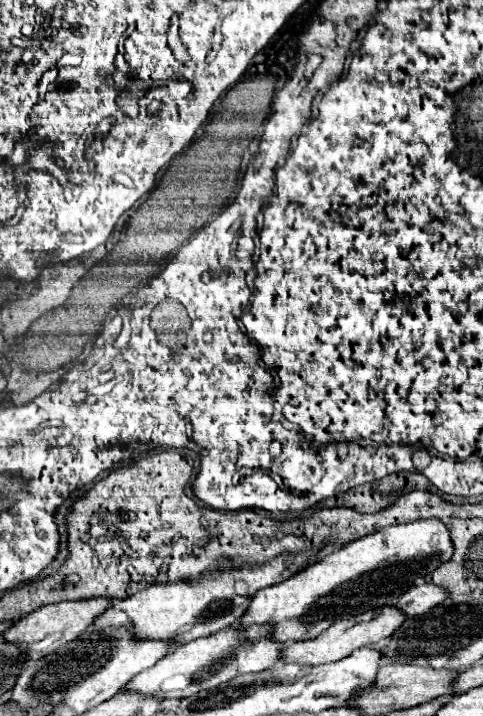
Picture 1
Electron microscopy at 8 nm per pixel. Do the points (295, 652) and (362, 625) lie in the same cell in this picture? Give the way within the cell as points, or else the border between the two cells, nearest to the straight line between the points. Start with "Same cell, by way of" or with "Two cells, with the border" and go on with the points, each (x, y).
Same cell, by way of (319, 648)

